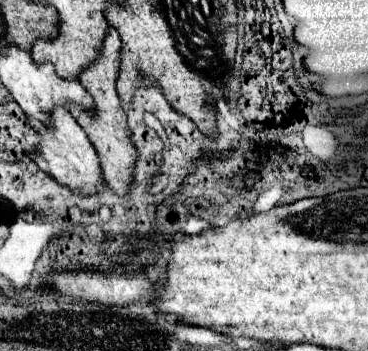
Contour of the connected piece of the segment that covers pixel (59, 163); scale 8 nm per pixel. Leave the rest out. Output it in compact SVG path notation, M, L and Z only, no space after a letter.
M55 107L51 121L53 121L53 127L41 129L41 147L39 147L41 159L45 161L53 179L57 179L59 183L65 183L65 187L73 187L81 191L81 195L87 195L89 191L93 191L93 187L97 187L97 183L101 183L101 177L103 177L99 157L95 155L97 151L89 141L89 137L85 135L85 131L79 127L79 123L73 119L73 115L65 107Z

